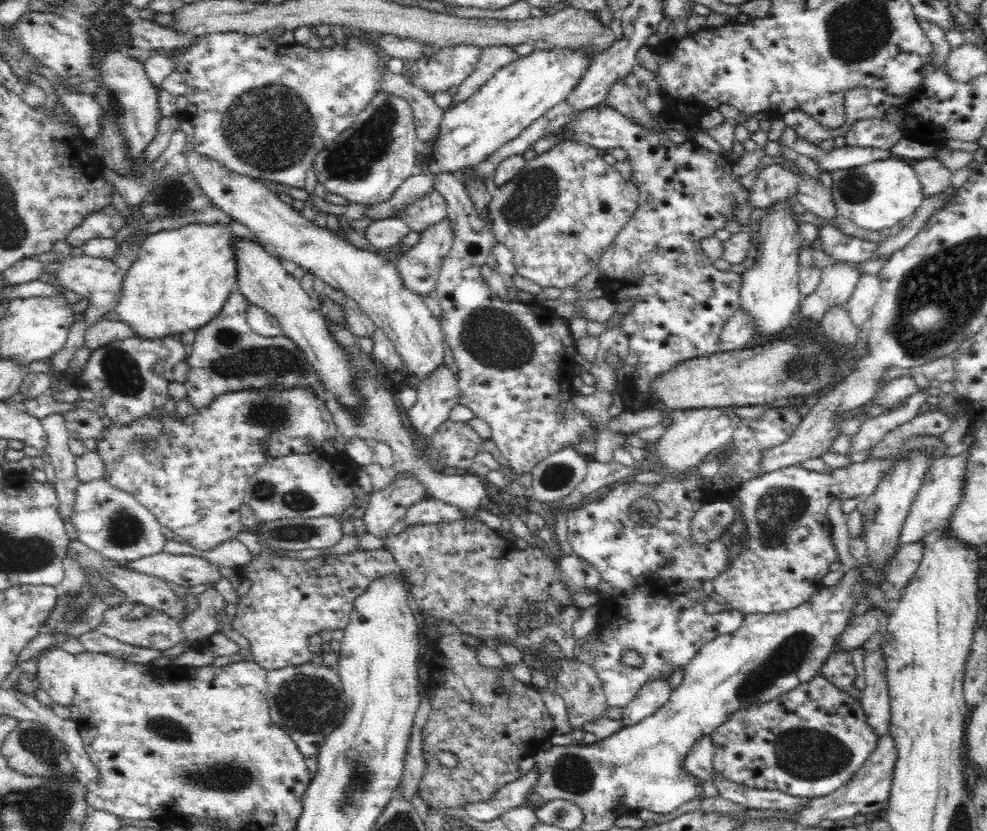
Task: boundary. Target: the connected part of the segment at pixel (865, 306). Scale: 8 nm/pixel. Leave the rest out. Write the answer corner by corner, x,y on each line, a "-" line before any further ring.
862,274
848,302
844,305
857,328
867,325
873,306
882,294
882,281
878,275

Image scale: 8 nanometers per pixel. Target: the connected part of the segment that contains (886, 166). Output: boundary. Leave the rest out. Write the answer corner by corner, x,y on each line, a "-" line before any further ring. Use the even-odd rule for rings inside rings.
894,156
875,160
844,170
832,170
833,186
830,189
837,208
837,215
850,219
866,230
879,231
898,224
902,219
912,217
924,200
922,185
912,165

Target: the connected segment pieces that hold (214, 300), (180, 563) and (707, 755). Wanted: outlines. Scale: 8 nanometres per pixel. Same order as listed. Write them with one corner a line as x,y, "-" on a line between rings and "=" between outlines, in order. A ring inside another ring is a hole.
199,225
162,230
147,236
137,248
137,259
131,264
124,280
120,302
114,308
119,322
128,324
135,332
134,337
164,338
182,336
188,330
198,330
216,318
230,294
239,292
236,278
236,259
232,241
240,237
234,235
227,225
=
162,551
124,565
136,572
148,574
164,582
168,580
186,588
196,584
215,584
223,577
218,565
210,563
204,557
190,554
175,555
=
709,736
699,738
689,750
689,754
683,762
686,772
694,774
695,778
702,780
702,790
707,798
719,795
718,789
714,786
713,775
713,744

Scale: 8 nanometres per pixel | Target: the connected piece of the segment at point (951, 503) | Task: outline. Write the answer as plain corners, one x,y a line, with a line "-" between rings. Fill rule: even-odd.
964,452
956,457
942,456
931,462
924,482
917,492
916,498
913,498
910,510
897,538
896,551
902,546
922,540
922,537
932,532
932,530
947,528
953,510
960,502
960,497
964,490
966,460
968,460
968,453

